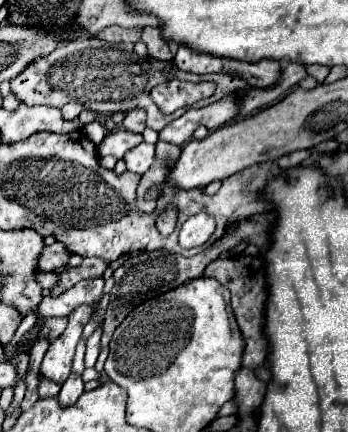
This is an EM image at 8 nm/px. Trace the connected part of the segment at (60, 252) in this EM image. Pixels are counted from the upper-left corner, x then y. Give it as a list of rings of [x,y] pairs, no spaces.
[[[53,243],[51,247],[43,249],[43,255],[39,259],[39,271],[55,271],[67,265],[71,257],[71,251],[63,243]]]

